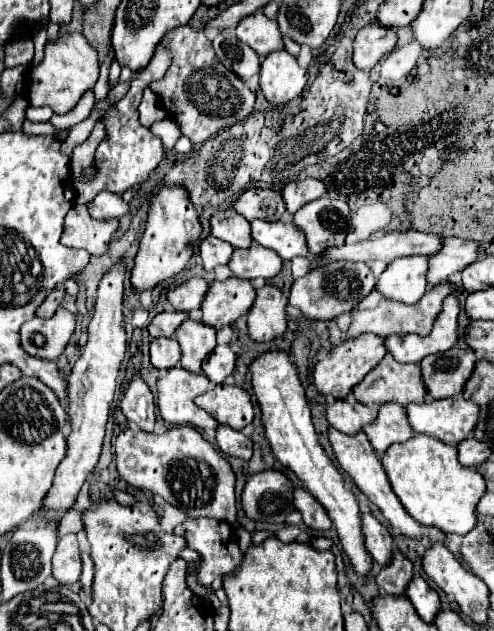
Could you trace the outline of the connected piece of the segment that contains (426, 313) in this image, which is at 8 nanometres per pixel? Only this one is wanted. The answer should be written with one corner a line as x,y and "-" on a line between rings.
437,284
437,286
429,288
425,292
425,296
413,306
405,306
401,302
391,302
391,300
381,300
371,310
353,310
351,312
351,324
349,324
349,330
347,330
347,338
357,338
357,336
367,334
367,332
377,334
381,338
391,336
391,334
409,334
409,332
415,332
415,334
423,336
423,334
427,334
431,330
433,320
435,320
435,316
441,310
441,302
449,294
453,294
453,286
451,284

